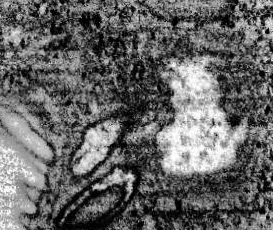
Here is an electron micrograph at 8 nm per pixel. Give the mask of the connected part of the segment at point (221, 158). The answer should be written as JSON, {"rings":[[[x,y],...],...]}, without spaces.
{"rings":[[[179,51],[177,57],[167,61],[167,65],[159,65],[155,73],[159,75],[159,81],[169,87],[167,105],[173,113],[171,123],[161,127],[155,141],[155,155],[163,173],[173,177],[193,177],[233,169],[239,159],[239,151],[247,141],[251,119],[245,111],[239,121],[231,121],[223,107],[223,99],[227,95],[221,81],[221,75],[225,73],[225,57],[209,53],[189,55]]]}

